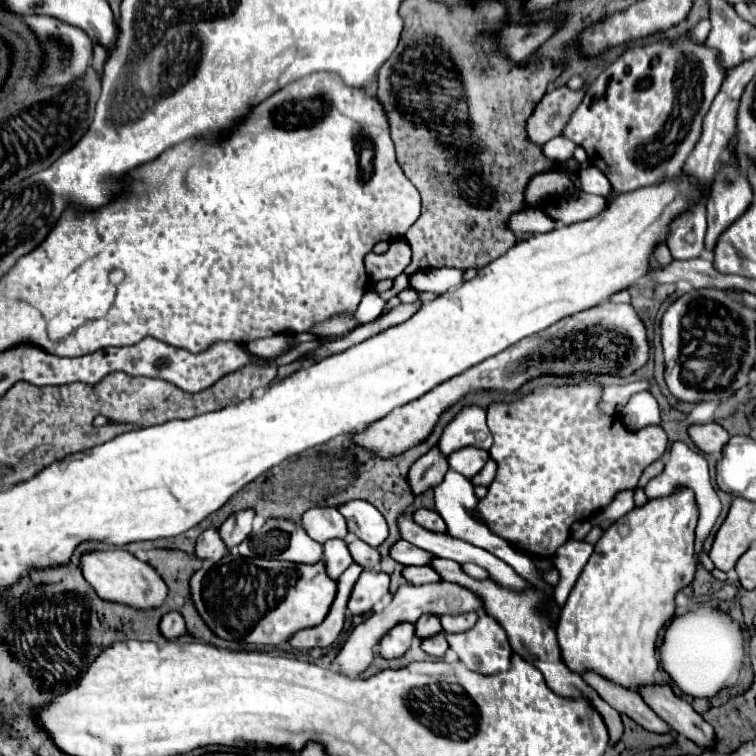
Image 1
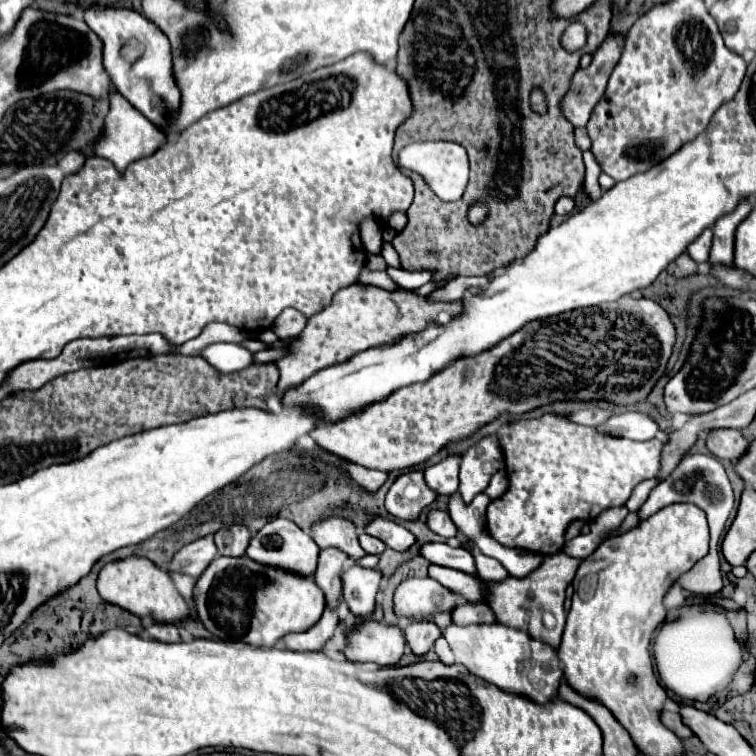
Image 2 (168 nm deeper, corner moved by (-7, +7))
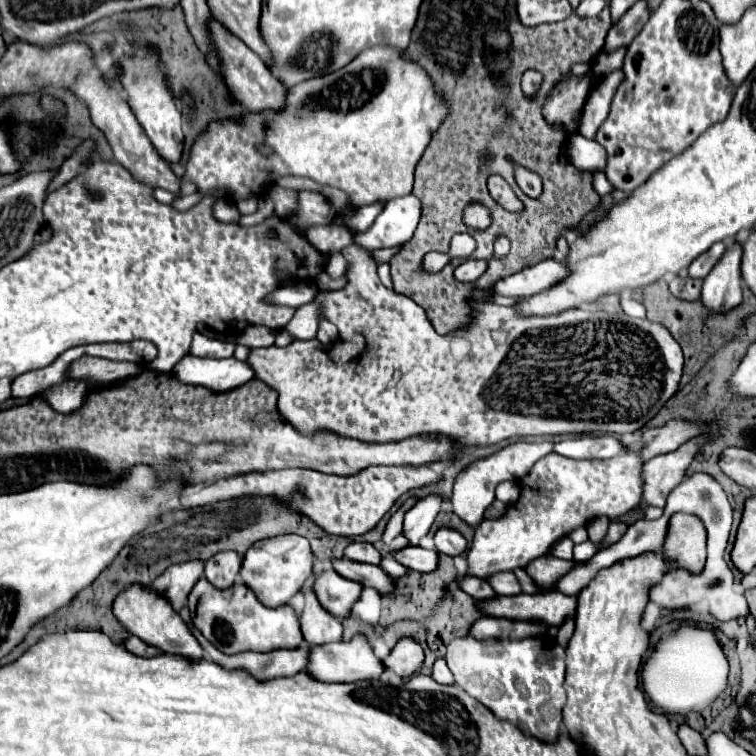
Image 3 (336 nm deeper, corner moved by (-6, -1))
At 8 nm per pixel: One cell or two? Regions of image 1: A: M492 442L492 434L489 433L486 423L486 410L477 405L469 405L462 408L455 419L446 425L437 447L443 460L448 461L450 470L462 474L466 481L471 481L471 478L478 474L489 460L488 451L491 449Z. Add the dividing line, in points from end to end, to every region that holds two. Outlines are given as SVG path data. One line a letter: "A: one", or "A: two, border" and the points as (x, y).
A: two, border (487, 451), (469, 445), (458, 449), (447, 460)

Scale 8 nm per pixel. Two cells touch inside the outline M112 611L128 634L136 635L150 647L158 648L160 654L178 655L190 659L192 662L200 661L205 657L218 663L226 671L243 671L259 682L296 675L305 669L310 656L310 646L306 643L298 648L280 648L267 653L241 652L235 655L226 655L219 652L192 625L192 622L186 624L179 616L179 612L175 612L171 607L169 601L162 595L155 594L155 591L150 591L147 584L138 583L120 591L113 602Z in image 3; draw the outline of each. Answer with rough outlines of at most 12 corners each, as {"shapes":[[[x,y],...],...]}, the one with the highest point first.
{"shapes":[[[138,583],[112,611],[160,654],[205,657],[165,597]],[[188,627],[205,658],[259,682],[296,675],[310,656],[306,643],[267,653],[226,655]]]}

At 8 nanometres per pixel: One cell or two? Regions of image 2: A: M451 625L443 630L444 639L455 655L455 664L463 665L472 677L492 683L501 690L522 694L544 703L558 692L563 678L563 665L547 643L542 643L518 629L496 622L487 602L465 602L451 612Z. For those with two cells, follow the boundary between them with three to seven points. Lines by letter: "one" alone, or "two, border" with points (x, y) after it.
A: two, border (495, 622), (479, 622), (466, 625), (452, 623)

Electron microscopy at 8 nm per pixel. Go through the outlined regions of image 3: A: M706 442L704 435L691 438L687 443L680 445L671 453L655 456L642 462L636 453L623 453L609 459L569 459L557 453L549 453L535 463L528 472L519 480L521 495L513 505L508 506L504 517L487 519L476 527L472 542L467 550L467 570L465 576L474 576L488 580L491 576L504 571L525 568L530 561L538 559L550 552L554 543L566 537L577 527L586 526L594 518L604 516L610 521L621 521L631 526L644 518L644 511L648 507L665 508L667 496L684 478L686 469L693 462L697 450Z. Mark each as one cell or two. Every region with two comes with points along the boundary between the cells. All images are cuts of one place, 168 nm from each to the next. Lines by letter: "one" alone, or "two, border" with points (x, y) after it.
A: two, border (644, 462), (641, 468), (642, 492), (640, 499), (634, 506), (614, 520)

